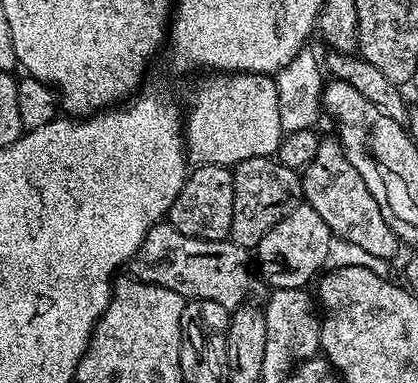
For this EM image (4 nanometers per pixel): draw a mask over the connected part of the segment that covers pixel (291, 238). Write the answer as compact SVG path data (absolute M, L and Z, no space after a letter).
M298 204L292 214L280 218L280 222L276 222L276 226L272 226L272 230L260 238L256 249L257 271L260 276L262 271L262 276L270 283L271 289L306 288L309 280L313 281L327 267L331 237L328 222L324 222L324 218L320 218L320 214L316 214L310 204Z

